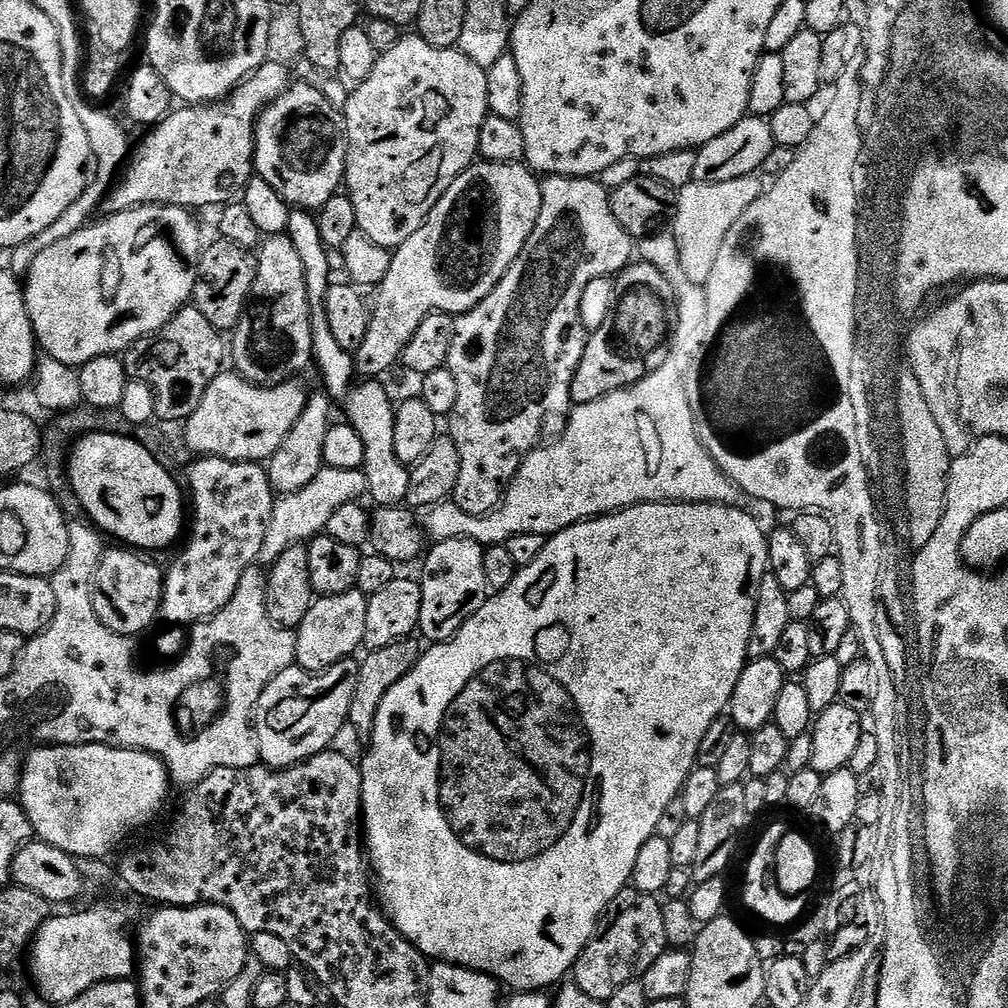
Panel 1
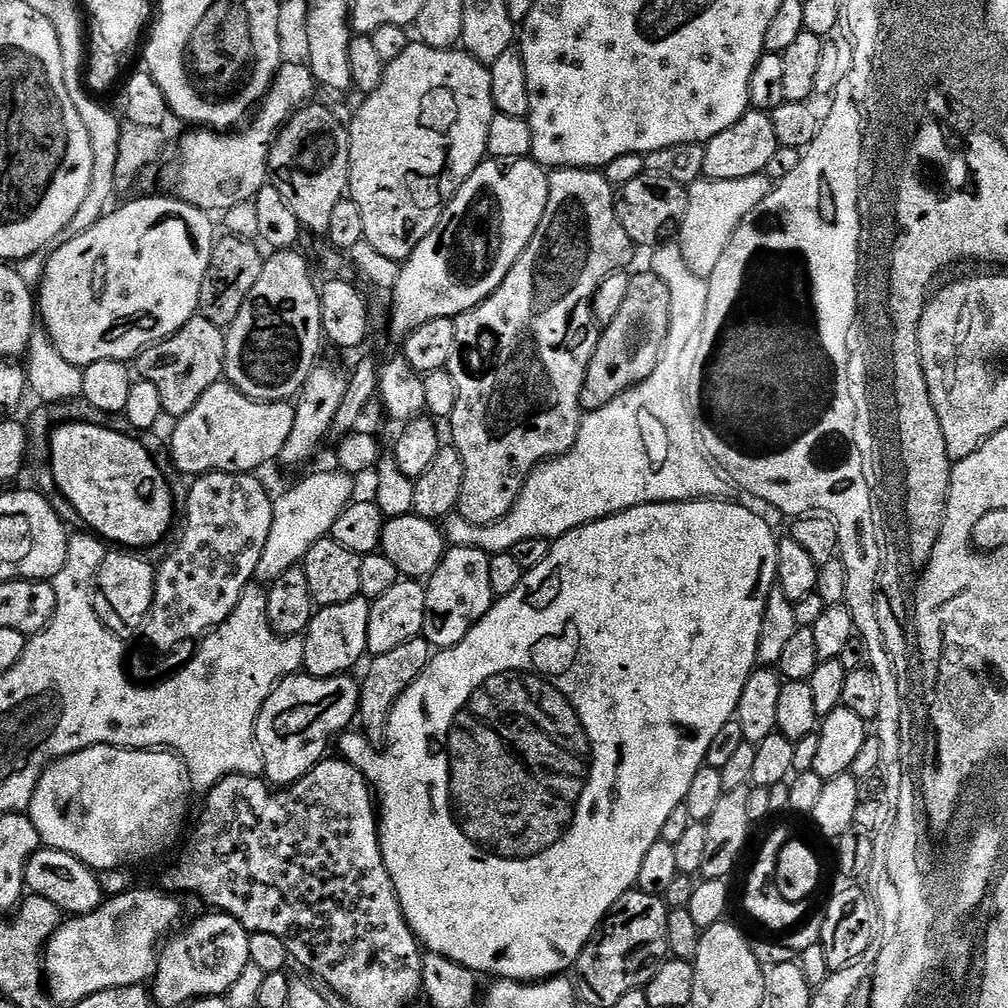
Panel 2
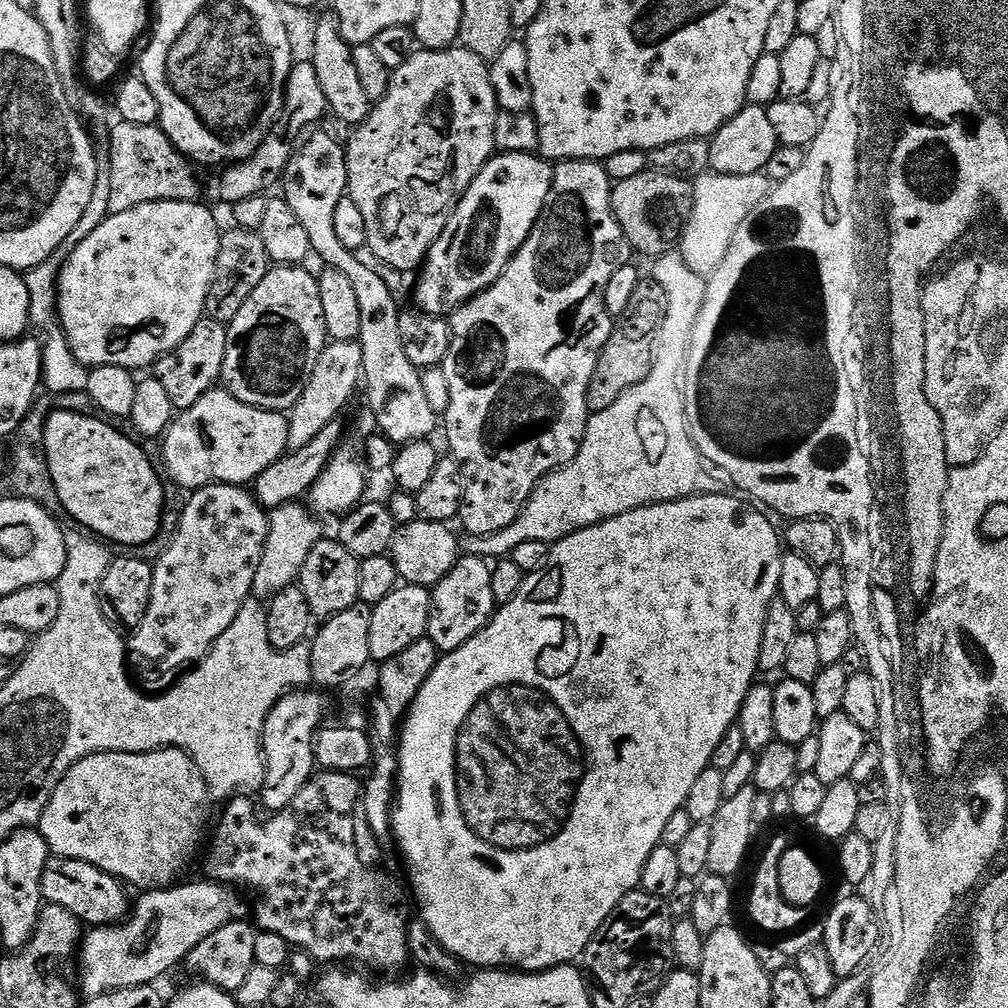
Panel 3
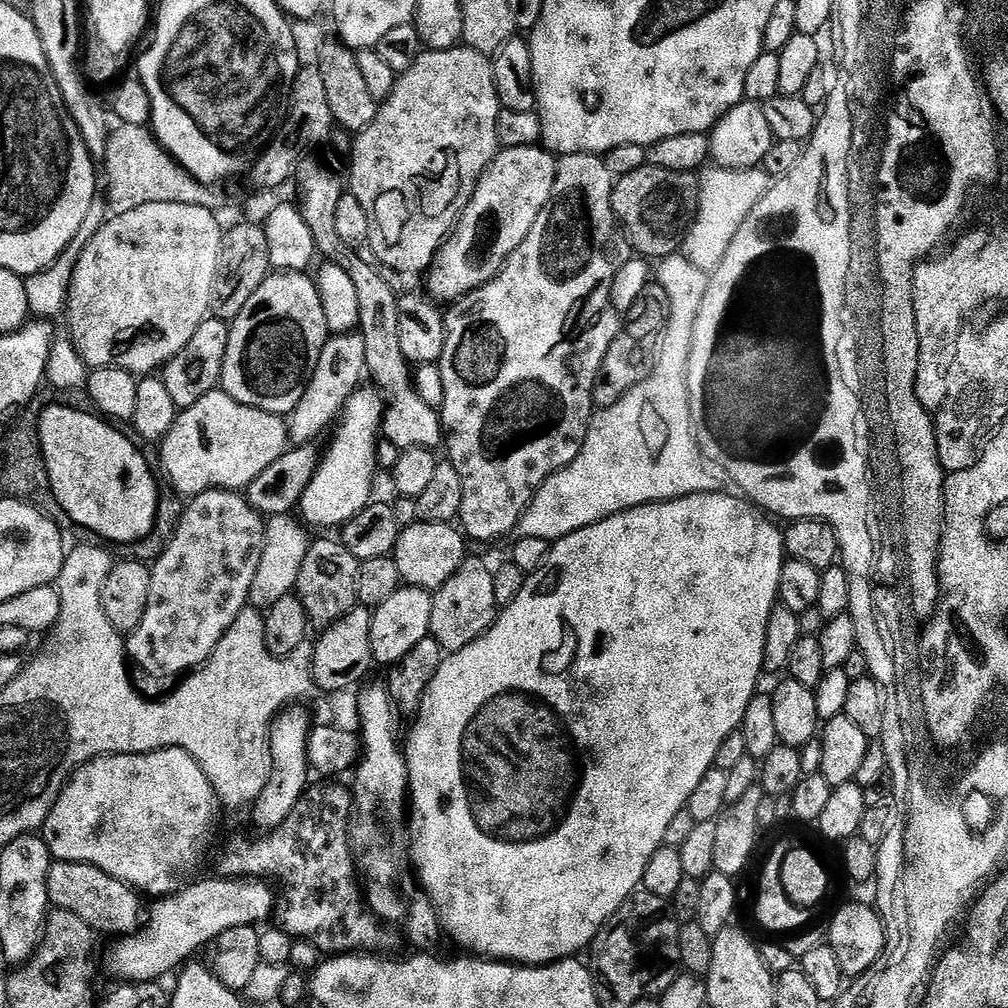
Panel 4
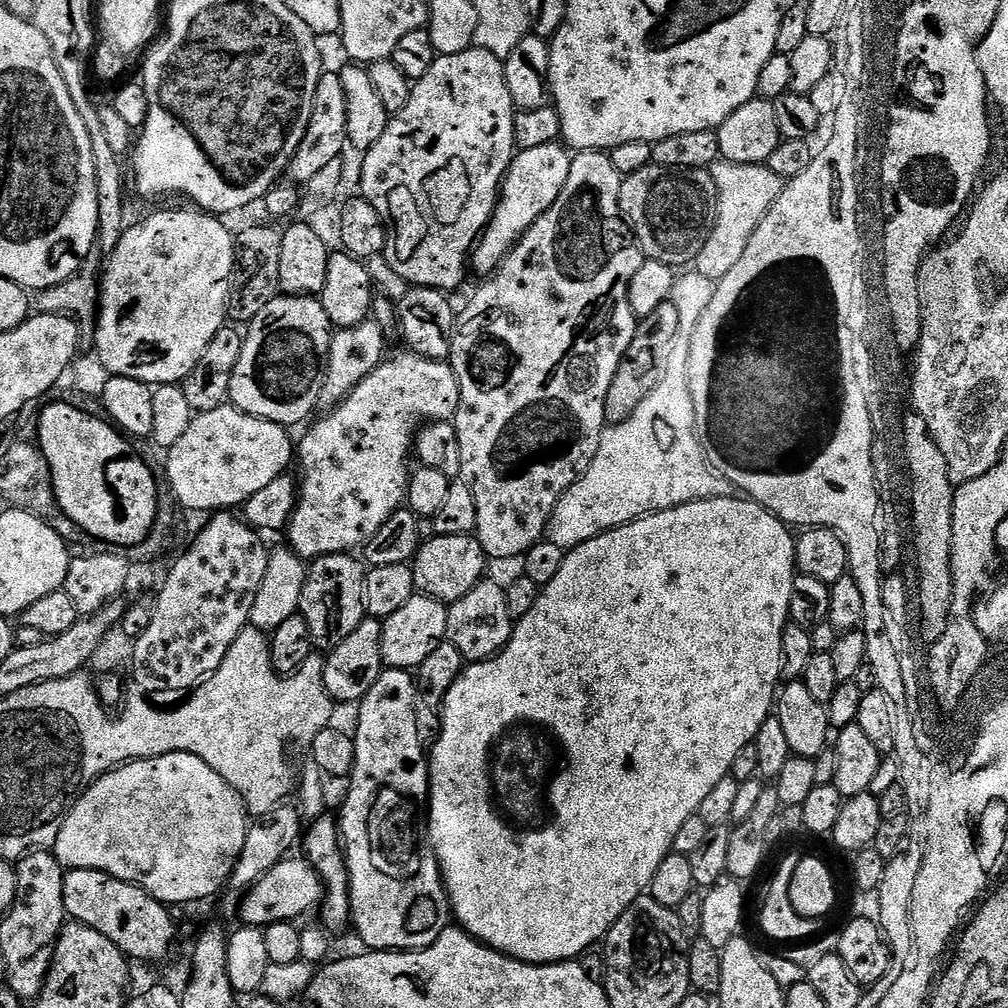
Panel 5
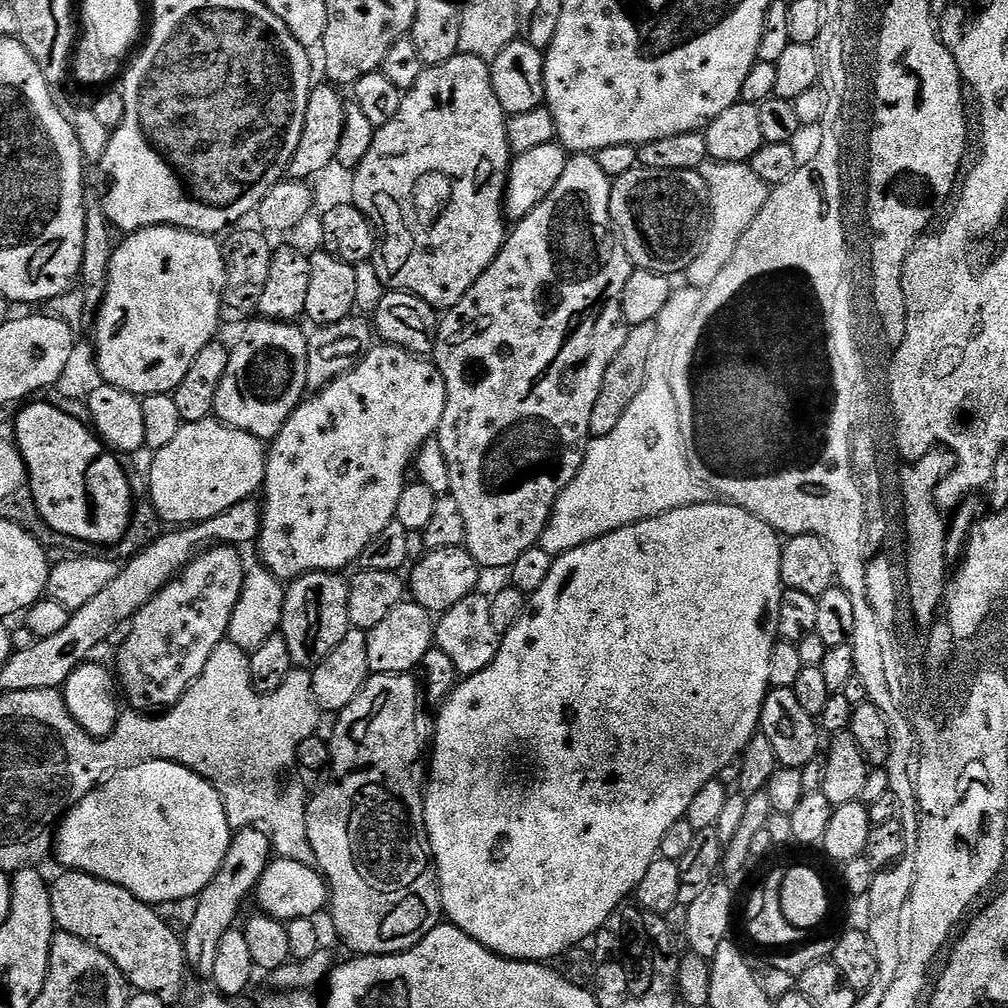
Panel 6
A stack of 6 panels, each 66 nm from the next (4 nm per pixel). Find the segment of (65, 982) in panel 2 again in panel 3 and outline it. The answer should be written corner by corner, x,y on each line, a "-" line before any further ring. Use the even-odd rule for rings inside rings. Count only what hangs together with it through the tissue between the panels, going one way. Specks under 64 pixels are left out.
200,878
197,884
182,883
166,888
155,888
152,891
141,891
138,895
140,897
131,905
130,915
123,922
102,924
83,933
78,949
78,961
80,960
78,988
81,993
84,991
85,997
143,984
155,985
160,982
156,980
162,979
175,964
181,965
187,959
190,950
202,938
229,924
231,920
245,919
244,904
239,898
241,895
231,887
209,882
204,878

